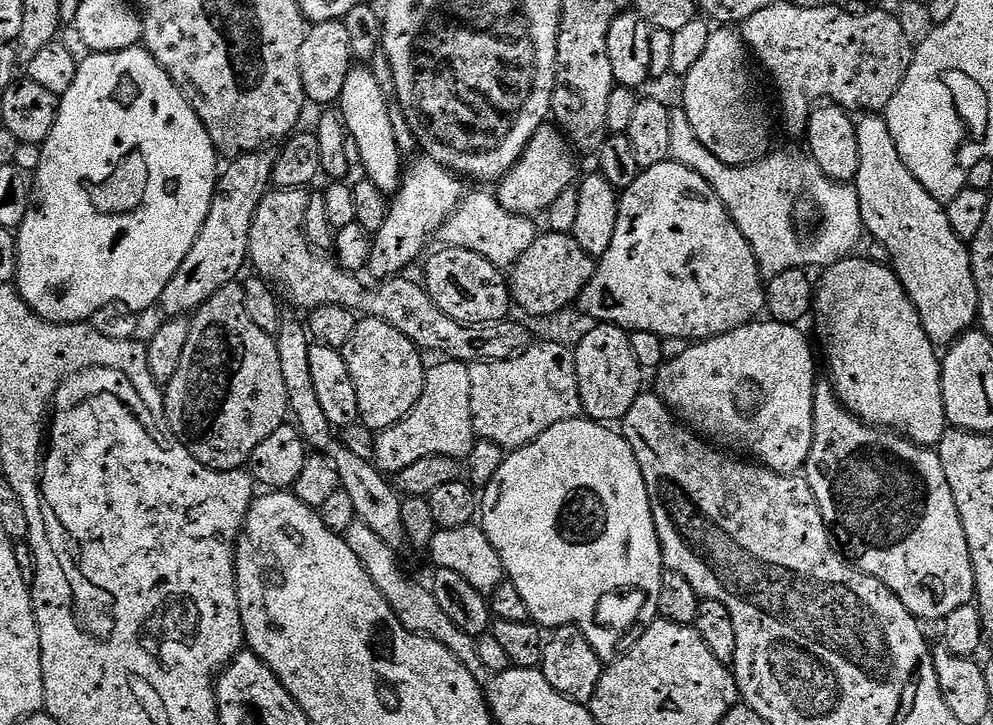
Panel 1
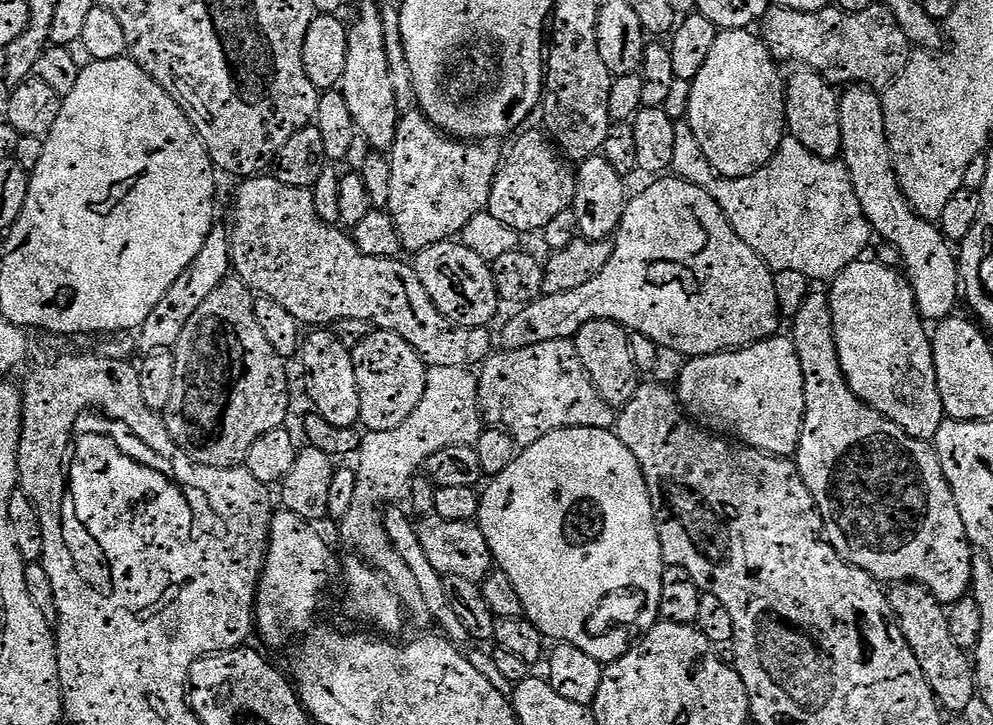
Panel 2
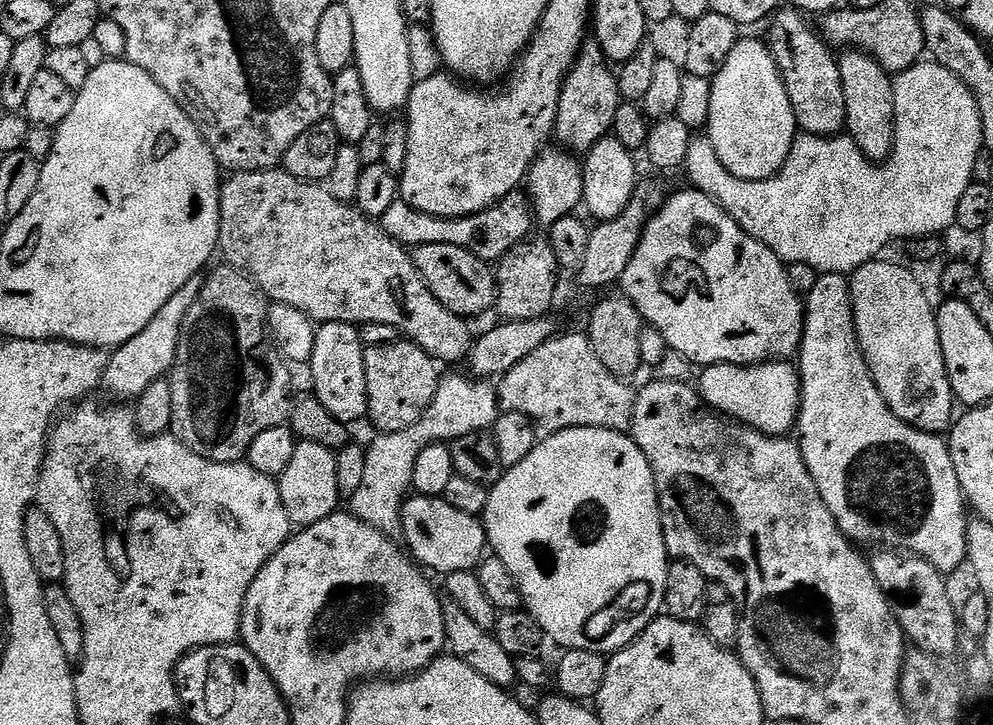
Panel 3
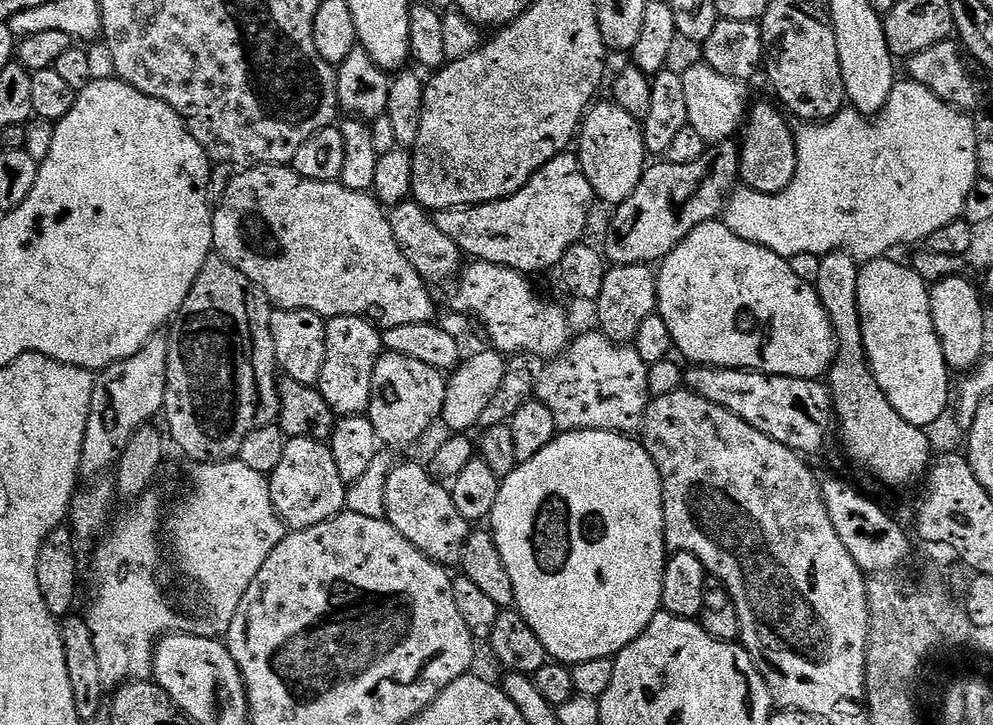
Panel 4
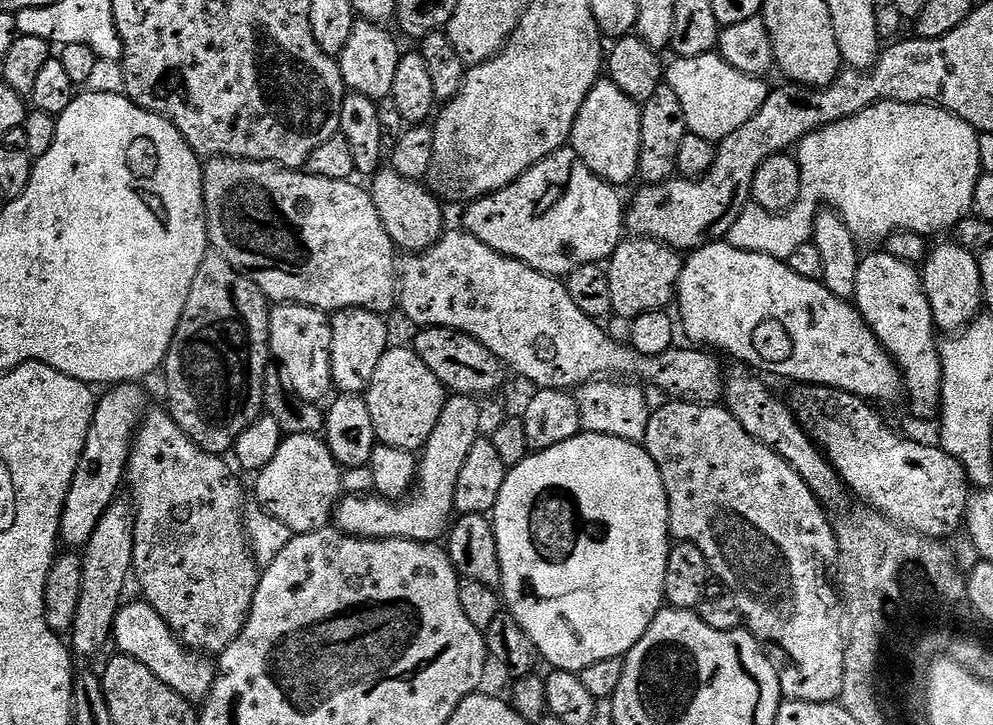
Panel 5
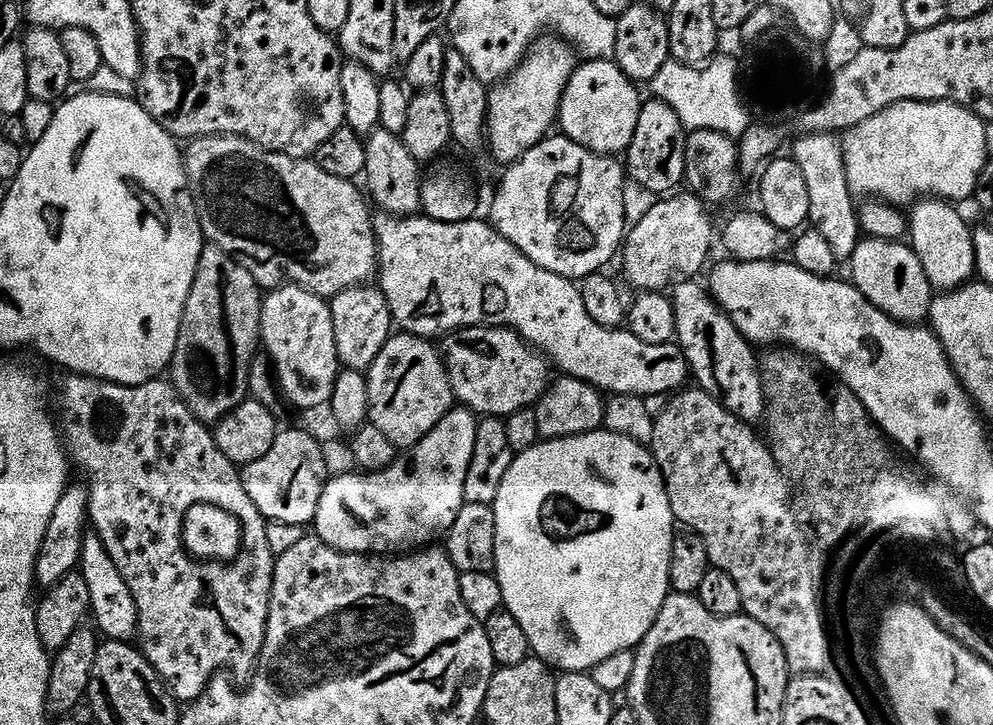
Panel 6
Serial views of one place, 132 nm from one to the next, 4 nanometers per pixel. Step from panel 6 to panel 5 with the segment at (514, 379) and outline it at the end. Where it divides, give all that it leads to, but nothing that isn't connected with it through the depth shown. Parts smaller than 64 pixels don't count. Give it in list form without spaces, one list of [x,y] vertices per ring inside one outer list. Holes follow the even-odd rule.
[[[421,327],[416,336],[414,350],[426,366],[444,383],[449,393],[469,398],[481,398],[496,392],[504,384],[505,365],[482,342],[467,336],[457,328]]]

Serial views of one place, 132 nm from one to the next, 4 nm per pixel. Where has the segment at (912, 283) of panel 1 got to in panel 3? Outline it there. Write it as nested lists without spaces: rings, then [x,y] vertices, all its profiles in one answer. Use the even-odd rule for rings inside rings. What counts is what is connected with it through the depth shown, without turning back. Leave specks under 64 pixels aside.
[[[848,50],[839,57],[842,74],[842,90],[846,98],[846,132],[851,136],[864,157],[873,162],[887,161],[893,146],[893,124],[895,122],[893,77],[884,71],[883,66],[873,56],[859,50]]]

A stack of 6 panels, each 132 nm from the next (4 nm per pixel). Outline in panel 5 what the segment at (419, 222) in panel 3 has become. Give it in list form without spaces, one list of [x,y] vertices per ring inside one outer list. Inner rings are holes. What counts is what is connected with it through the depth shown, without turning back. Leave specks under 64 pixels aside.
[[[565,146],[539,160],[533,168],[526,170],[510,186],[480,200],[471,201],[463,209],[463,231],[469,232],[478,242],[490,246],[498,254],[510,260],[521,260],[545,276],[564,278],[576,268],[597,264],[611,257],[621,240],[626,236],[626,204],[620,201],[615,187],[598,178],[578,158],[570,146]]]

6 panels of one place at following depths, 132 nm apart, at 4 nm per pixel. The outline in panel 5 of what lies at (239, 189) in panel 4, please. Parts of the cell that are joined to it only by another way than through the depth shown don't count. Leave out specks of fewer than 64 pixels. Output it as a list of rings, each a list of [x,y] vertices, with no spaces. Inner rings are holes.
[[[214,156],[203,165],[204,175],[204,220],[208,224],[208,242],[215,255],[221,256],[230,266],[253,280],[269,301],[276,304],[305,304],[318,308],[325,314],[335,314],[342,308],[365,308],[371,312],[388,314],[398,304],[398,249],[393,244],[390,234],[386,234],[386,226],[382,226],[382,218],[378,218],[378,210],[372,201],[371,191],[362,189],[352,180],[335,180],[334,178],[318,178],[308,175],[307,171],[294,168],[281,168],[278,164],[267,164],[257,160],[239,160],[233,156]]]

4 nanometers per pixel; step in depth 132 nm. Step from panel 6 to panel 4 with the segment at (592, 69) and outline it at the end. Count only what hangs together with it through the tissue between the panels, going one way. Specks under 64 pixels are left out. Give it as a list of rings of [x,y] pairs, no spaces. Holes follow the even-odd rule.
[[[614,102],[593,103],[578,129],[578,159],[590,182],[595,199],[605,200],[609,206],[626,202],[642,178],[649,159],[644,145],[644,129],[641,121],[635,120],[622,106]],[[645,160],[645,161],[644,161]]]

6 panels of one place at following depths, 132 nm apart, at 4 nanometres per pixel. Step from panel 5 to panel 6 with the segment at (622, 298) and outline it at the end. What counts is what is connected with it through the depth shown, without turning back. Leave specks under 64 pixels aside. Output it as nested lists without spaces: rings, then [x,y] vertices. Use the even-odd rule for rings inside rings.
[[[678,195],[657,199],[657,204],[633,228],[631,225],[627,229],[622,245],[624,276],[640,292],[664,292],[681,278],[699,277],[699,272],[703,270],[712,252],[709,209],[697,196]]]

